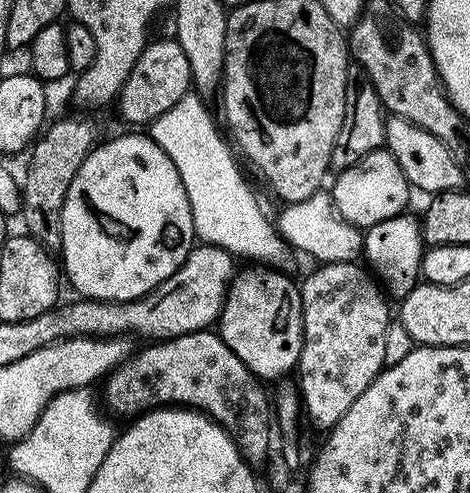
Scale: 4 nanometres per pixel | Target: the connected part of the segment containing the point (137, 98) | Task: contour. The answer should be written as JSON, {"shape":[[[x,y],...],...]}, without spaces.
{"shape":[[[175,38],[155,40],[146,43],[139,62],[135,62],[135,70],[131,70],[121,95],[115,101],[115,108],[121,111],[122,118],[129,124],[152,124],[155,118],[167,114],[167,110],[171,110],[179,98],[191,92],[191,67],[179,42]]]}

